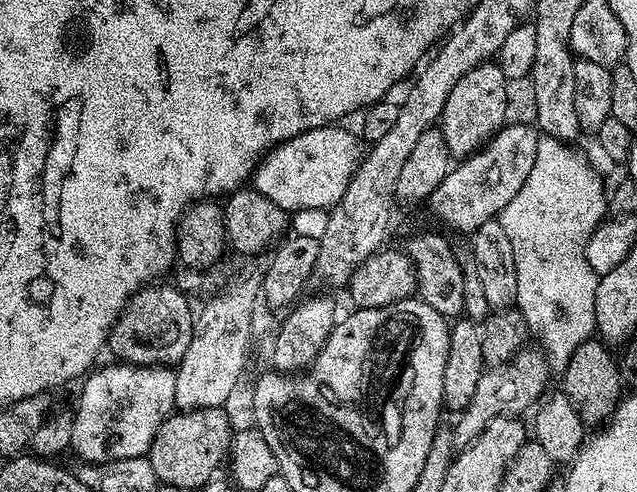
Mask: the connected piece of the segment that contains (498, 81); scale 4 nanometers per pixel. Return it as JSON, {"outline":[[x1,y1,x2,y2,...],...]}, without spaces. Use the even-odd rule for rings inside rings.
{"outline":[[487,62,476,66,476,70,468,70,456,86,452,86,452,94,448,94,448,102,444,102,440,127,444,134,446,149,451,157,469,158,483,146,493,140,495,134,507,123,506,87,508,81,504,70,497,62]]}

